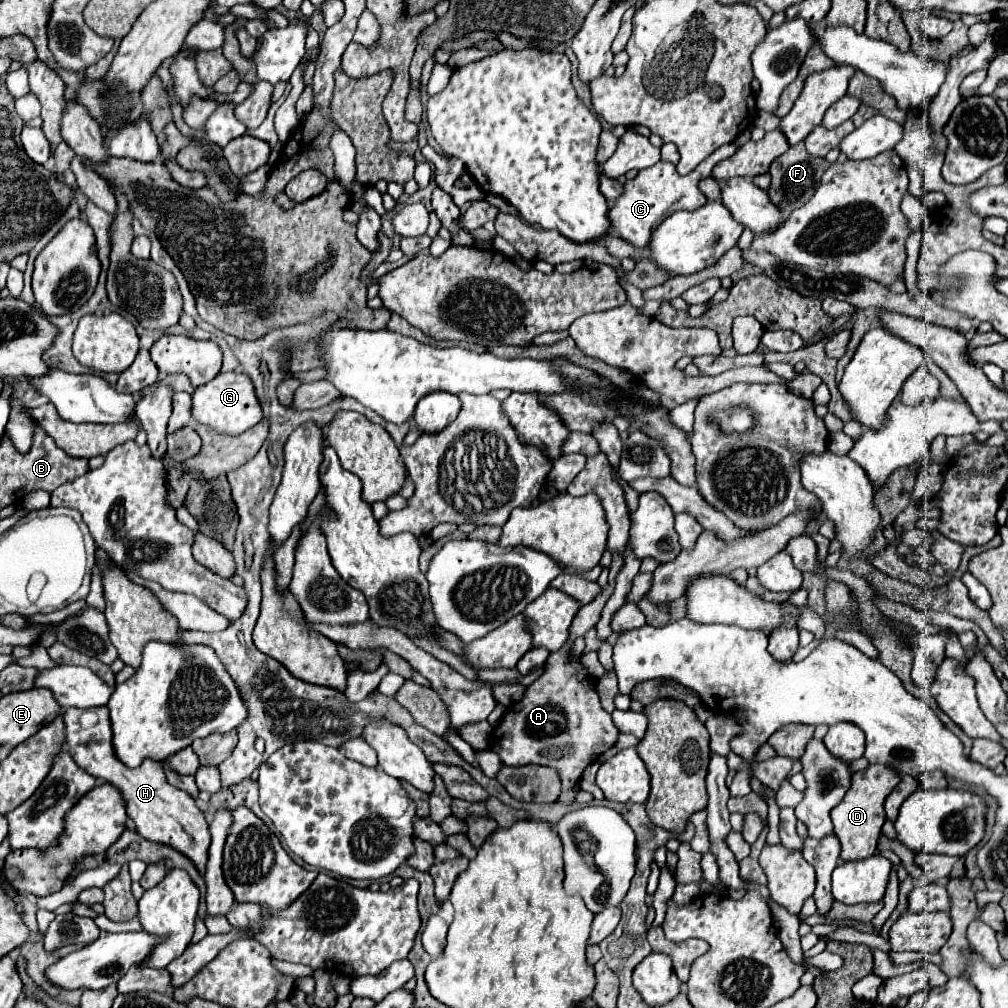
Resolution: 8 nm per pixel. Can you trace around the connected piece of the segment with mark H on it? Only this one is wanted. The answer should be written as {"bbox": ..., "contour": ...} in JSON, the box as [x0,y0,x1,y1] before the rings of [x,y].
{"bbox":[63,707,211,873],"contour":[[[107,707],[65,709],[63,721],[65,721],[65,747],[69,747],[71,757],[89,775],[103,779],[105,783],[119,789],[127,805],[127,815],[135,825],[135,831],[149,841],[167,843],[173,849],[185,853],[203,873],[211,835],[207,829],[205,813],[197,807],[195,799],[185,791],[175,789],[167,783],[161,763],[153,759],[143,759],[139,767],[131,769],[131,767],[123,767],[123,763],[115,759],[115,749],[111,749],[111,723],[109,723]]]}

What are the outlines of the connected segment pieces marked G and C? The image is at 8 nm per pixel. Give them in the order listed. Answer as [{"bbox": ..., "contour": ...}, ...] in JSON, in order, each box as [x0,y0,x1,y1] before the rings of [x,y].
[{"bbox":[191,373,263,435],"contour":[[[219,373],[213,381],[199,387],[199,391],[193,393],[193,407],[191,417],[195,423],[207,425],[223,435],[239,435],[247,431],[249,427],[257,425],[263,419],[261,405],[255,397],[255,389],[251,379],[245,373]]]},{"bbox":[609,145,735,247],"contour":[[[723,145],[717,151],[713,151],[703,163],[699,163],[699,167],[695,171],[691,171],[689,175],[679,175],[673,163],[667,161],[659,161],[653,167],[641,169],[639,175],[631,181],[625,181],[623,185],[623,193],[611,203],[609,207],[609,221],[611,221],[611,233],[629,241],[635,247],[647,247],[653,227],[657,227],[667,215],[669,211],[695,211],[699,207],[703,207],[707,203],[707,197],[699,191],[699,181],[703,177],[709,177],[713,167],[731,157],[735,153],[735,145]]]}]

